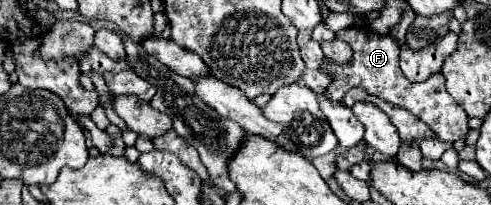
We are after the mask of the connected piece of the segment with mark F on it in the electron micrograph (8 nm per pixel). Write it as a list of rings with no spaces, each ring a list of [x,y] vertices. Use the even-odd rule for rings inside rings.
[[[353,25],[353,27],[341,29],[339,39],[345,39],[351,45],[353,57],[347,65],[337,65],[337,63],[329,61],[327,57],[323,57],[319,71],[327,73],[331,77],[331,83],[325,89],[327,99],[339,101],[345,97],[345,93],[349,89],[361,87],[369,95],[375,95],[379,99],[385,99],[391,105],[397,105],[397,107],[411,111],[415,117],[425,121],[439,135],[441,141],[453,143],[453,141],[467,135],[469,127],[467,127],[465,111],[461,109],[461,105],[457,105],[457,101],[453,97],[447,95],[443,75],[433,73],[427,81],[421,81],[421,83],[407,81],[399,69],[399,45],[389,35],[379,35],[379,33],[371,31],[369,27]]]

